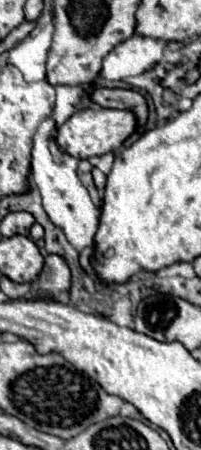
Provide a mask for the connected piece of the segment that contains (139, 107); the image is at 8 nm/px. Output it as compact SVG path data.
M94 86L90 90L90 100L100 104L102 108L122 108L122 110L132 110L138 118L138 124L144 126L148 118L148 108L146 100L140 92L136 90L124 90L124 88L98 88Z

